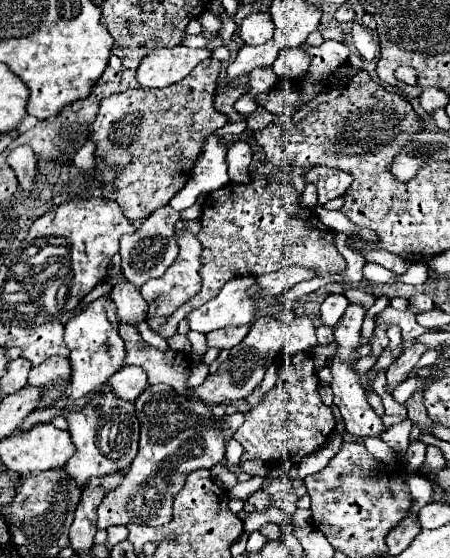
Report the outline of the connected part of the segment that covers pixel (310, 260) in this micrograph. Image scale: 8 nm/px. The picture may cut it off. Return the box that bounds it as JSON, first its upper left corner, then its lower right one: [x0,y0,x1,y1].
[155,180,347,340]

